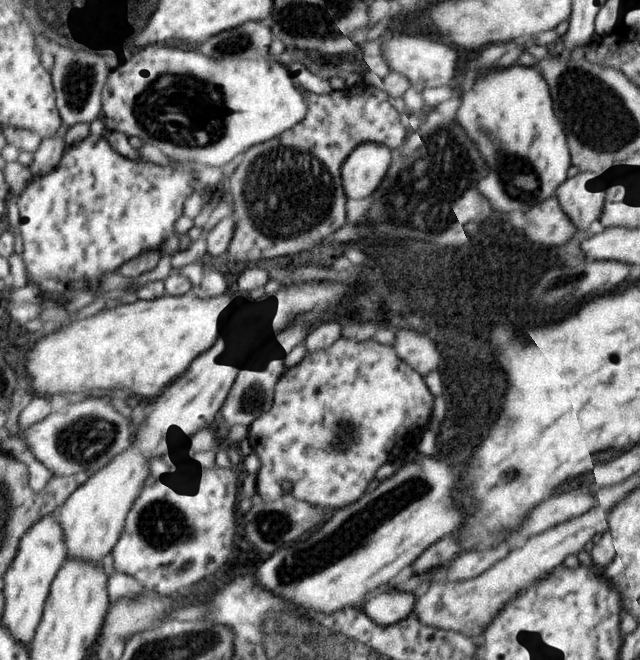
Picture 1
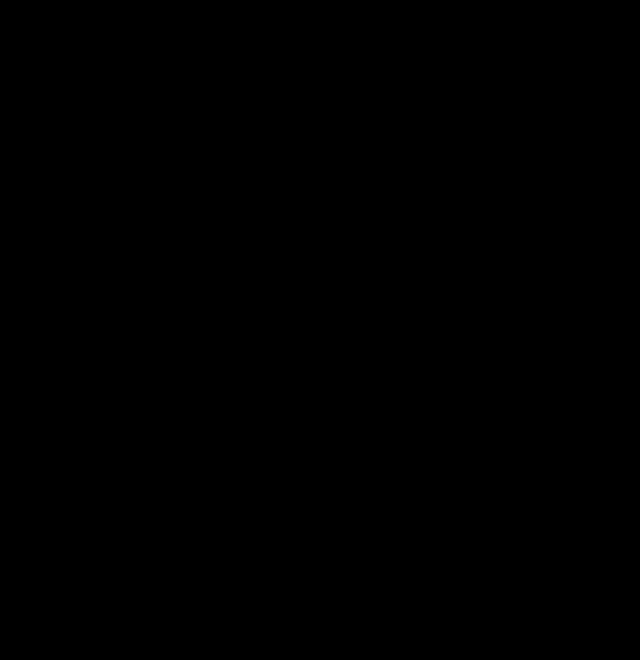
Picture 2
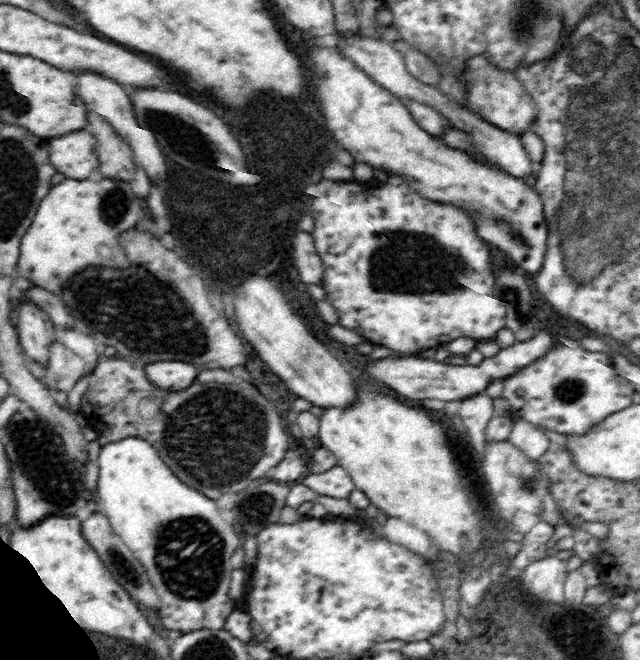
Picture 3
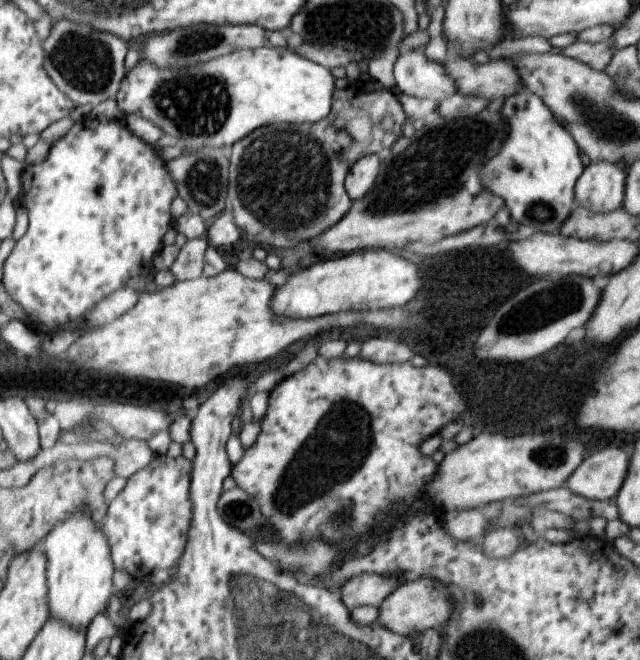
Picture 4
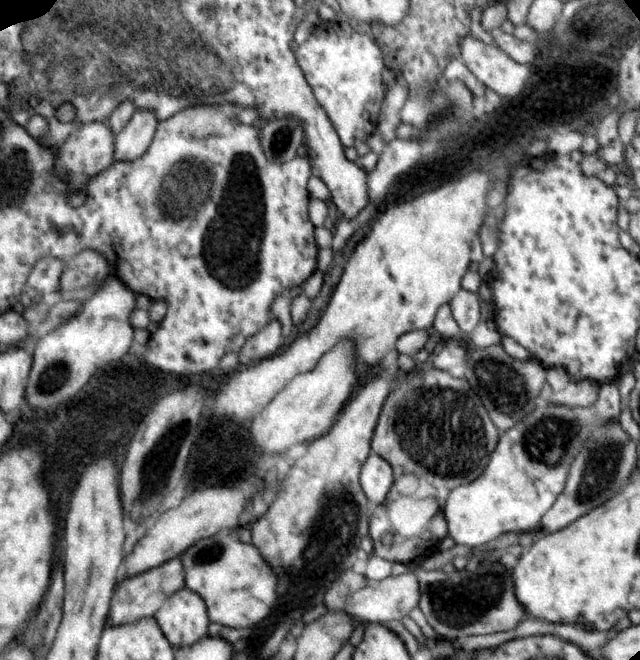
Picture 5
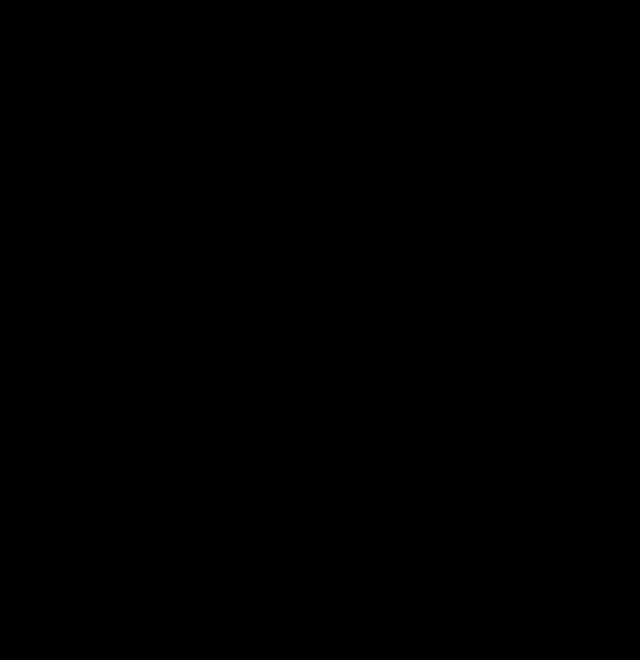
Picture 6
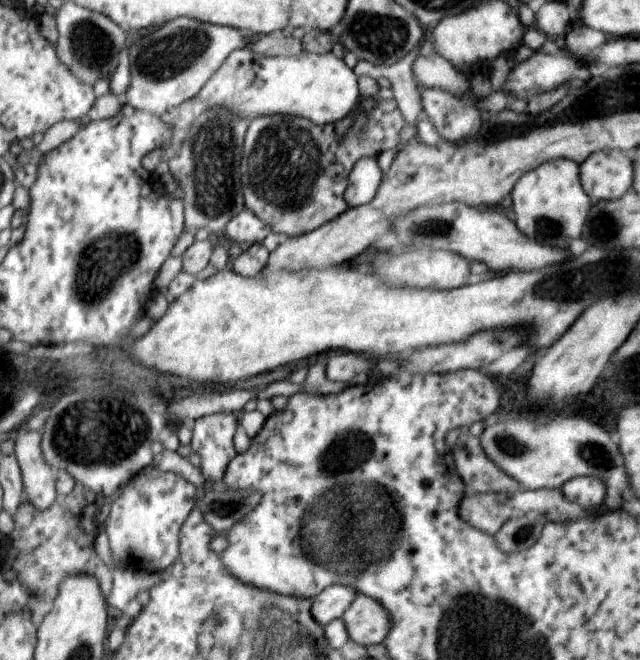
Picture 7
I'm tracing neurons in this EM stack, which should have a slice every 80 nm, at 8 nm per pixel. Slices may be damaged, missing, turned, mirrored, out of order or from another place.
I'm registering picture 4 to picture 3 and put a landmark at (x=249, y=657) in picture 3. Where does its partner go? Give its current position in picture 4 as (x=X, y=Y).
(x=72, y=108)

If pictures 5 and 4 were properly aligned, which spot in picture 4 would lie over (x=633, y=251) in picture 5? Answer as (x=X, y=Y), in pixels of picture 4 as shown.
(x=22, y=205)

